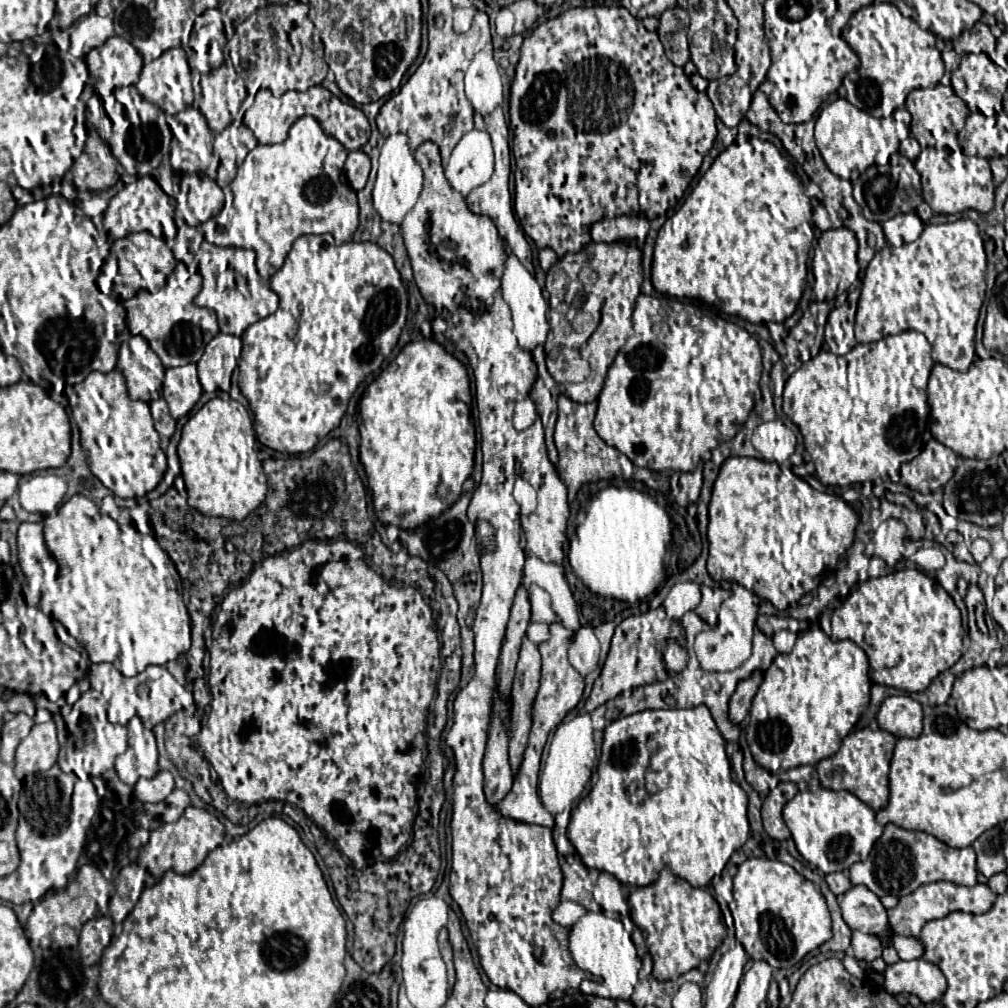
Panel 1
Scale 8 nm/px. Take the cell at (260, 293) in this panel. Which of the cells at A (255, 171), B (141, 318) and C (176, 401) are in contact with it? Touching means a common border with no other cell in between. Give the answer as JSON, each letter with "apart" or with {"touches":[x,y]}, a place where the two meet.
{"A":{"touches":[241,248]},"B":{"touches":[199,291]},"C":"apart"}

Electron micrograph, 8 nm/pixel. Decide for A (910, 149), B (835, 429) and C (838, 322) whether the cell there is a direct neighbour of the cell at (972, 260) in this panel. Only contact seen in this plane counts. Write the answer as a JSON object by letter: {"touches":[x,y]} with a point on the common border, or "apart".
{"A":"apart","B":{"touches":[900,333]},"C":{"touches":[855,317]}}

